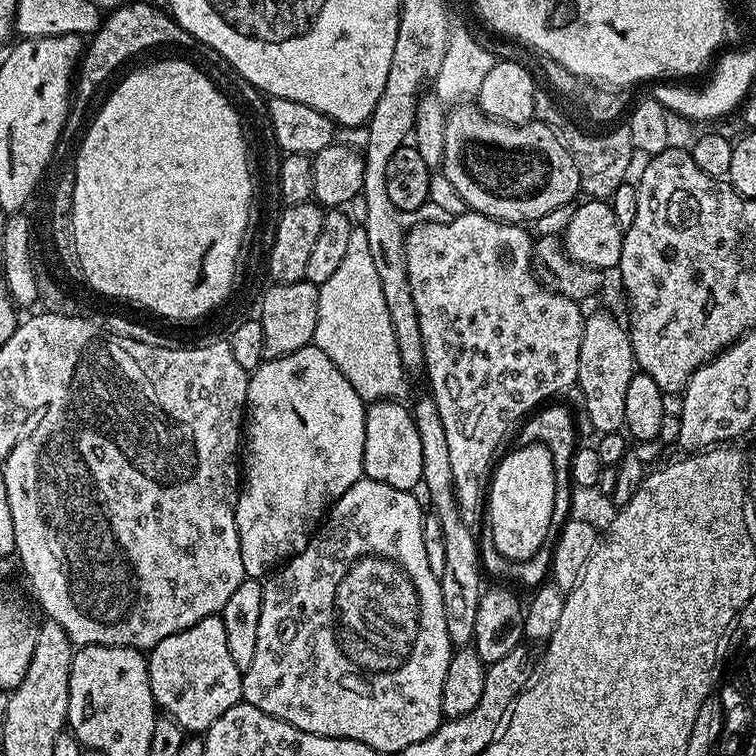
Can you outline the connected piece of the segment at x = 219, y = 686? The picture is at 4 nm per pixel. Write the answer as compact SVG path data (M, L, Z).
M219 615L207 616L170 638L162 638L147 653L148 681L156 707L177 720L188 734L203 734L230 706L241 703L244 678L230 658L226 626Z

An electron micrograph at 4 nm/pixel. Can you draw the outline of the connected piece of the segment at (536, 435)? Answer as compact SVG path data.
M552 402L547 406L535 409L519 425L519 428L521 427L520 438L518 438L520 444L541 444L546 446L546 450L550 452L550 458L554 462L554 478L556 479L554 514L550 518L550 530L546 530L546 538L542 542L542 546L538 546L538 550L534 550L534 554L530 559L519 561L515 565L517 582L520 584L532 584L531 586L539 586L545 583L546 577L549 575L552 567L552 555L556 549L560 531L564 528L565 520L569 519L570 516L569 508L574 487L571 466L572 459L575 458L578 449L578 442L576 442L576 420L572 417L570 409L563 408L562 405L556 403L560 402Z

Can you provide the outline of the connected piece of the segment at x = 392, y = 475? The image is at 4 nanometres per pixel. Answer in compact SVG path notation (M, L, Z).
M374 400L367 405L366 446L364 447L364 476L377 480L386 486L394 486L403 492L419 489L422 484L422 438L418 436L415 419L407 407L403 408L400 400Z

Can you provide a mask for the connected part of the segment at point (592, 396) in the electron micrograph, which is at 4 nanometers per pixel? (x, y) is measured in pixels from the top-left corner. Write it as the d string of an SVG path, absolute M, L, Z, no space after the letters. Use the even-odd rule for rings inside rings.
M588 312L584 318L582 330L582 350L578 350L578 378L576 384L584 395L584 412L592 423L596 434L619 432L624 428L626 418L626 390L630 386L630 378L637 371L636 359L632 353L632 338L627 327L624 328L608 312Z

